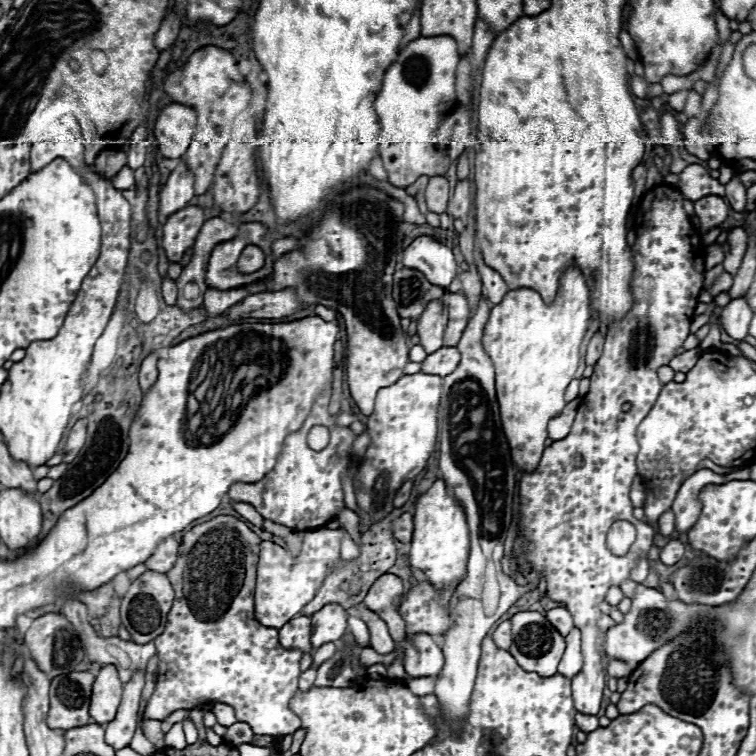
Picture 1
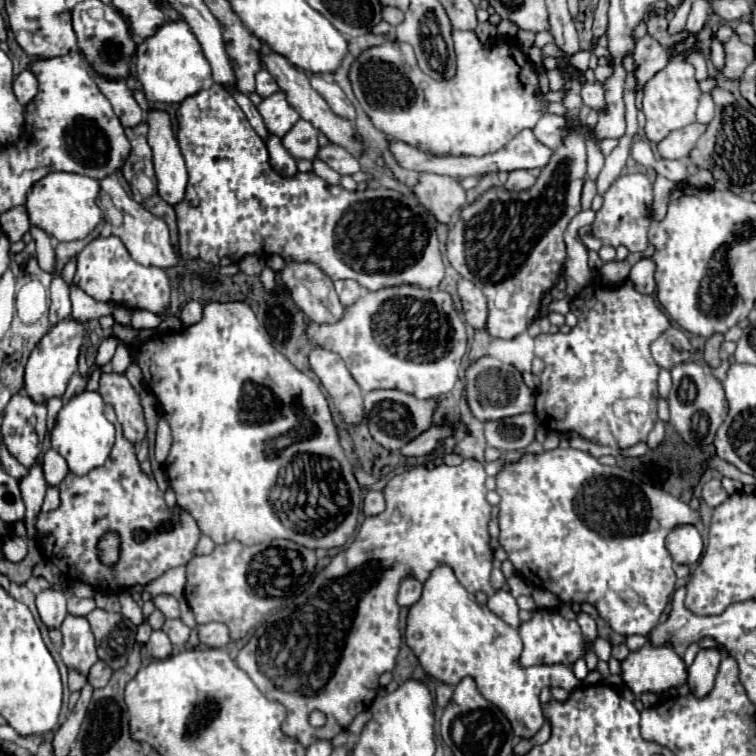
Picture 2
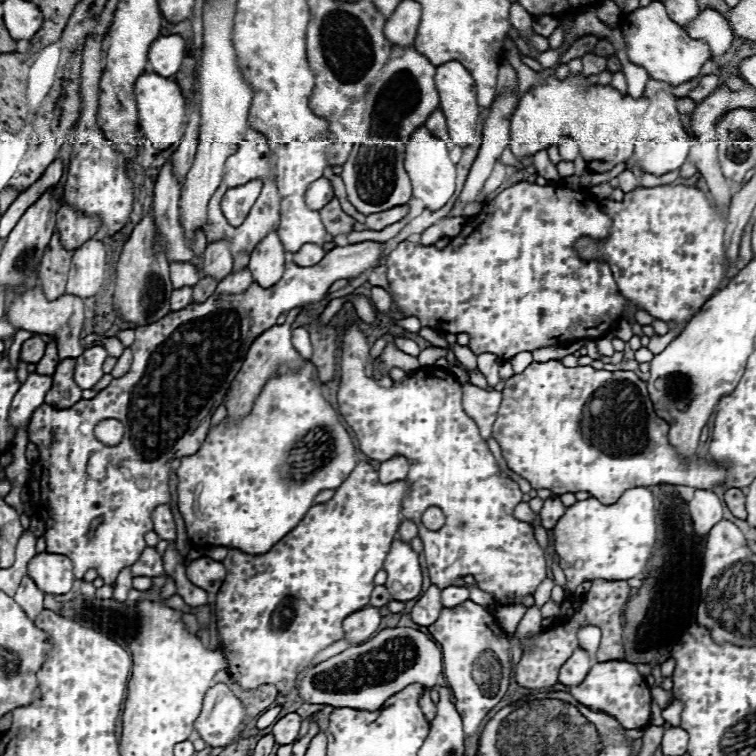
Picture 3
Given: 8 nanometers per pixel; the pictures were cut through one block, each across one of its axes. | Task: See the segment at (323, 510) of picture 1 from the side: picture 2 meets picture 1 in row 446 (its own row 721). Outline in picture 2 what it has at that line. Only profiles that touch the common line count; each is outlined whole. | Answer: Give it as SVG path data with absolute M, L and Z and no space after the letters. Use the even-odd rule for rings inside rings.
M464 460L460 466L436 466L432 470L426 470L424 466L420 468L412 468L412 470L406 470L398 476L394 476L382 490L382 494L386 496L386 510L380 512L378 516L370 516L366 518L366 522L360 526L360 532L356 536L356 540L340 554L336 554L332 558L332 562L314 578L314 584L310 584L306 590L304 590L304 598L298 600L298 606L294 606L292 610L280 610L280 612L274 612L272 616L268 616L268 620L256 630L256 634L248 640L248 644L238 652L236 656L236 664L240 670L244 670L252 682L260 688L260 692L268 698L268 700L274 700L274 702L280 702L284 708L286 708L286 720L282 722L282 732L290 738L294 738L298 744L302 744L304 748L308 748L310 744L314 744L316 740L330 740L334 738L336 734L340 734L342 730L346 730L350 726L350 722L354 720L356 714L364 712L370 708L378 688L380 688L380 676L388 670L394 668L394 660L398 656L398 650L400 650L400 644L402 644L402 636L400 636L400 628L398 628L398 618L400 618L400 606L396 602L396 596L398 596L398 586L402 582L404 576L412 574L414 578L418 578L420 582L424 582L430 572L438 566L438 564L448 564L458 582L468 590L468 592L486 592L488 596L492 596L496 590L490 586L490 570L492 570L492 550L490 550L490 534L488 534L488 522L490 522L490 514L492 514L492 506L488 504L486 500L486 486L484 486L484 480L486 480L486 472L484 472L484 464L480 464L478 460ZM314 710L320 710L324 712L326 716L326 724L320 726L320 728L314 728L310 726L310 714Z

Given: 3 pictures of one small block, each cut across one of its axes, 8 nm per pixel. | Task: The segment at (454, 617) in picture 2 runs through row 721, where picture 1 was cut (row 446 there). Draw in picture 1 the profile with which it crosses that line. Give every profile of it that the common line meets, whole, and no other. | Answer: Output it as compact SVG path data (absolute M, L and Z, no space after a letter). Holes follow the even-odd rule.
M570 266L562 274L562 286L550 306L544 304L534 290L520 288L510 290L504 300L492 308L482 346L496 368L502 430L510 446L512 462L520 472L530 472L538 466L548 436L548 422L560 416L566 406L564 390L580 362L578 348L590 320L588 304L590 298L584 278L576 266Z

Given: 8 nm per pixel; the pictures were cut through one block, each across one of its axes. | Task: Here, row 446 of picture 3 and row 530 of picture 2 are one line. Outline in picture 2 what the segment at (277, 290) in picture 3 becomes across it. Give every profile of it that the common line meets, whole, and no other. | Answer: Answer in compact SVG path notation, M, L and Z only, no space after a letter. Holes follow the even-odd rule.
M116 422L116 442L104 466L94 468L84 476L68 474L60 490L60 506L50 512L40 512L36 520L38 546L44 560L52 562L66 578L86 582L92 588L120 592L136 584L144 586L170 568L186 564L194 556L194 546L200 538L196 520L182 508L168 508L164 492L160 492L154 476L146 476L136 460L136 450L120 432ZM106 534L118 534L120 554L114 566L100 560L98 542Z

